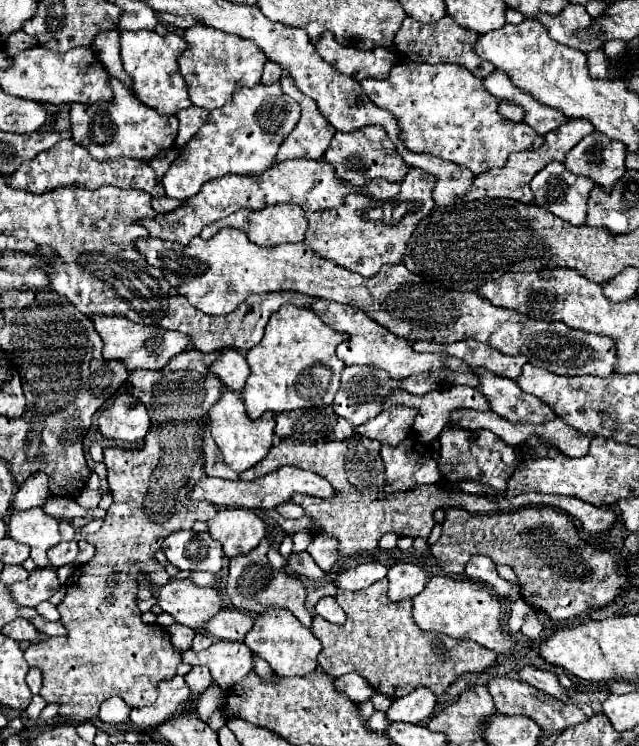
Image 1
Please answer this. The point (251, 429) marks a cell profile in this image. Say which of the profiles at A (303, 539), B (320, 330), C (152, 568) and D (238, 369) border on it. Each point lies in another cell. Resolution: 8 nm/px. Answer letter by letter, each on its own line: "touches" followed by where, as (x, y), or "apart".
A: apart
B: touches (248, 414)
C: touches (212, 405)
D: touches (232, 390)

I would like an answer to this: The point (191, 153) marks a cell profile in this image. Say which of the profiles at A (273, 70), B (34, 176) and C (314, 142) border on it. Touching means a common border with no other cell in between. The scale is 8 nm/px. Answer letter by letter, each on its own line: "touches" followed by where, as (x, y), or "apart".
A: touches (269, 84)
B: touches (163, 186)
C: touches (298, 120)

